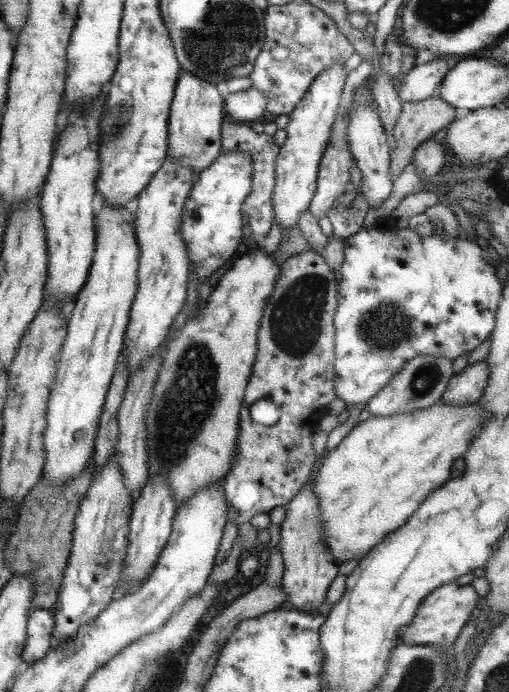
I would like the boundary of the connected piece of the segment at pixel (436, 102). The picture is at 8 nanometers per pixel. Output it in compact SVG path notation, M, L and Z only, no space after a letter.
M429 96L423 100L417 100L417 102L403 102L402 109L395 121L395 127L393 127L393 133L387 137L390 145L390 161L389 172L393 178L399 175L403 168L411 162L411 156L414 155L414 150L425 142L427 138L432 136L445 128L455 118L455 108L449 106L441 100L438 96Z

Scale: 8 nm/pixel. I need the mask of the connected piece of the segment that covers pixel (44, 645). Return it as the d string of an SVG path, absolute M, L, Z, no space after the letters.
M39 608L33 610L27 617L26 639L21 651L23 662L31 665L40 661L43 654L53 645L53 638L48 635L49 617L47 612Z

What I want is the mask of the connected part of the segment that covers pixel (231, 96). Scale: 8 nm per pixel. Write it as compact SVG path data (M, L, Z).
M249 87L241 92L222 92L225 118L233 122L255 122L261 120L266 100L259 90Z

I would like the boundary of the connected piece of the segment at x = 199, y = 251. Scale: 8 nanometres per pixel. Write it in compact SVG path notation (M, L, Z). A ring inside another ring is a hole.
M241 150L220 152L217 158L201 172L189 192L183 210L181 210L181 240L189 254L190 268L195 270L197 282L203 282L214 270L217 270L227 258L235 252L241 240L241 205L251 189L251 166L249 158Z

